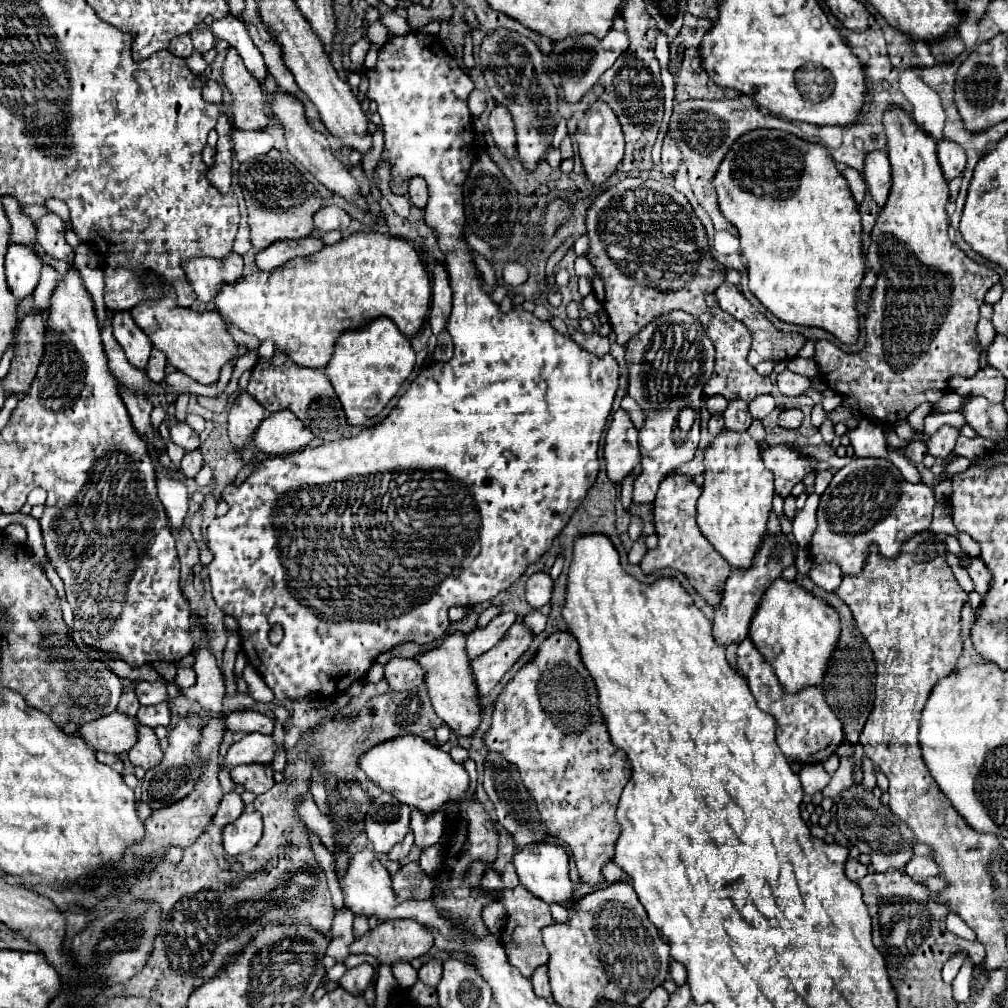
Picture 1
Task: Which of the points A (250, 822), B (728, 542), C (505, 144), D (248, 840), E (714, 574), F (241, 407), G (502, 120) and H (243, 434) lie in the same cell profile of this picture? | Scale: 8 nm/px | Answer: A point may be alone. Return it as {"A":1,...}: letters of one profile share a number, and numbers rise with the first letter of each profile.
{"A":1,"B":2,"C":3,"D":1,"E":4,"F":5,"G":3,"H":5}

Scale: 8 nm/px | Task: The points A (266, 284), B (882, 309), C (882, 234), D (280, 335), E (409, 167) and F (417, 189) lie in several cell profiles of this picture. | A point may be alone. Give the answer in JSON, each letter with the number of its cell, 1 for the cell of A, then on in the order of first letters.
{"A":1,"B":2,"C":2,"D":1,"E":3,"F":4}

